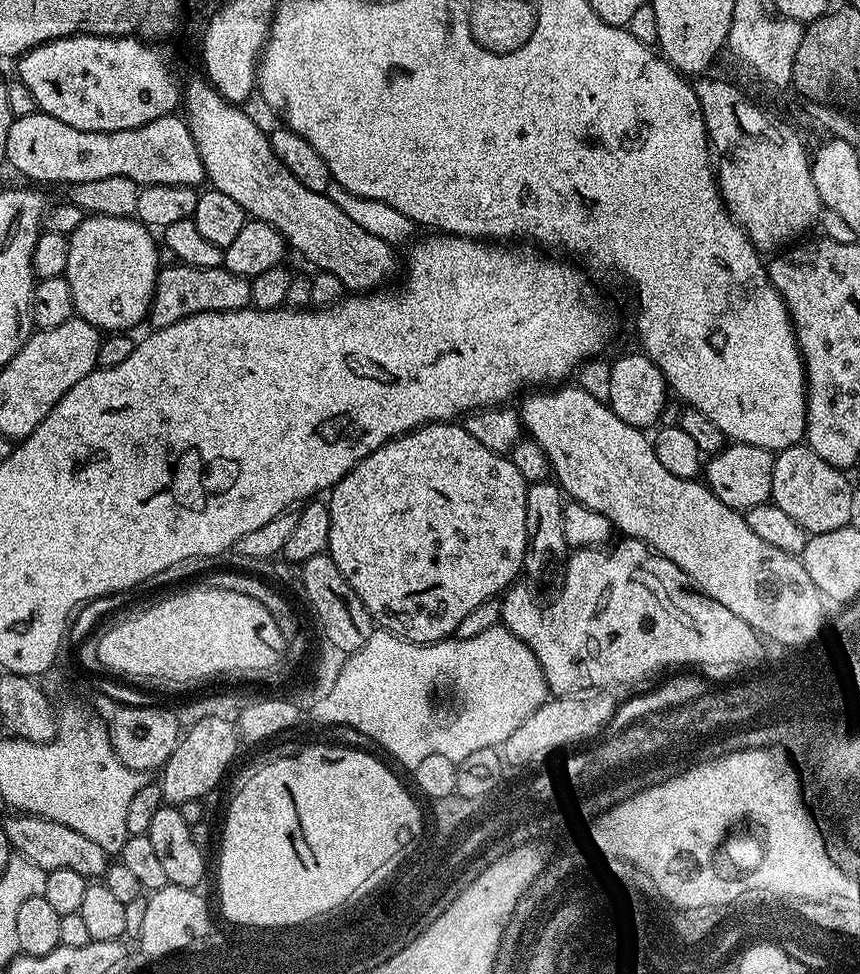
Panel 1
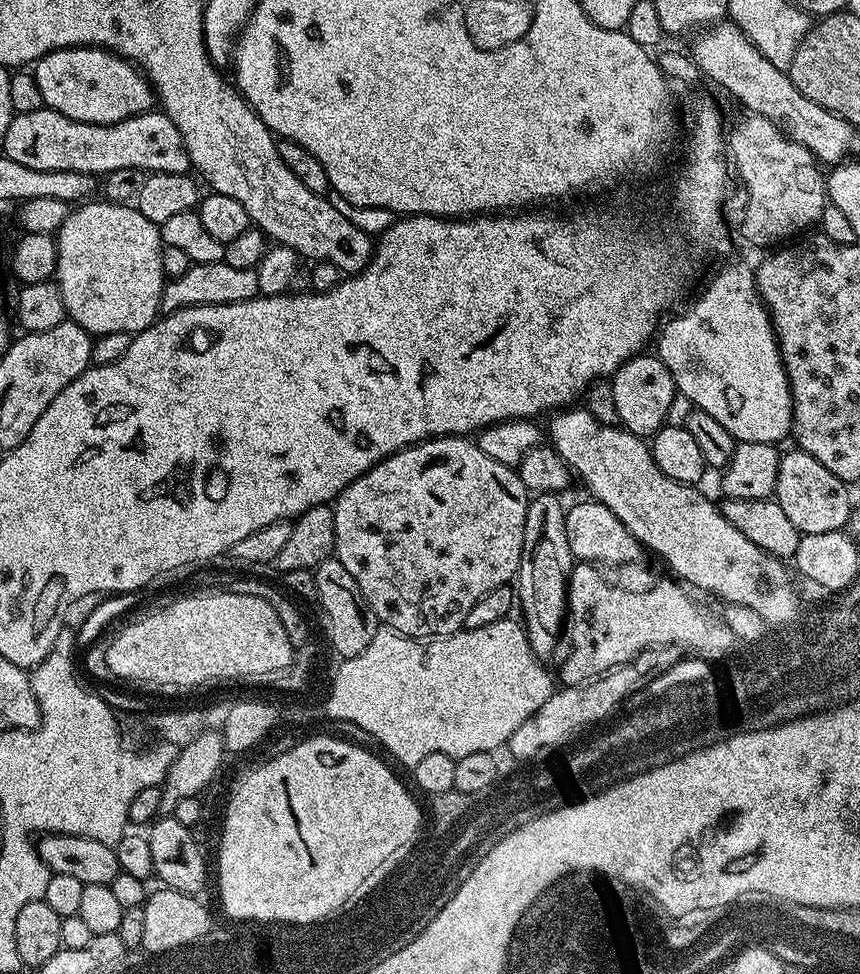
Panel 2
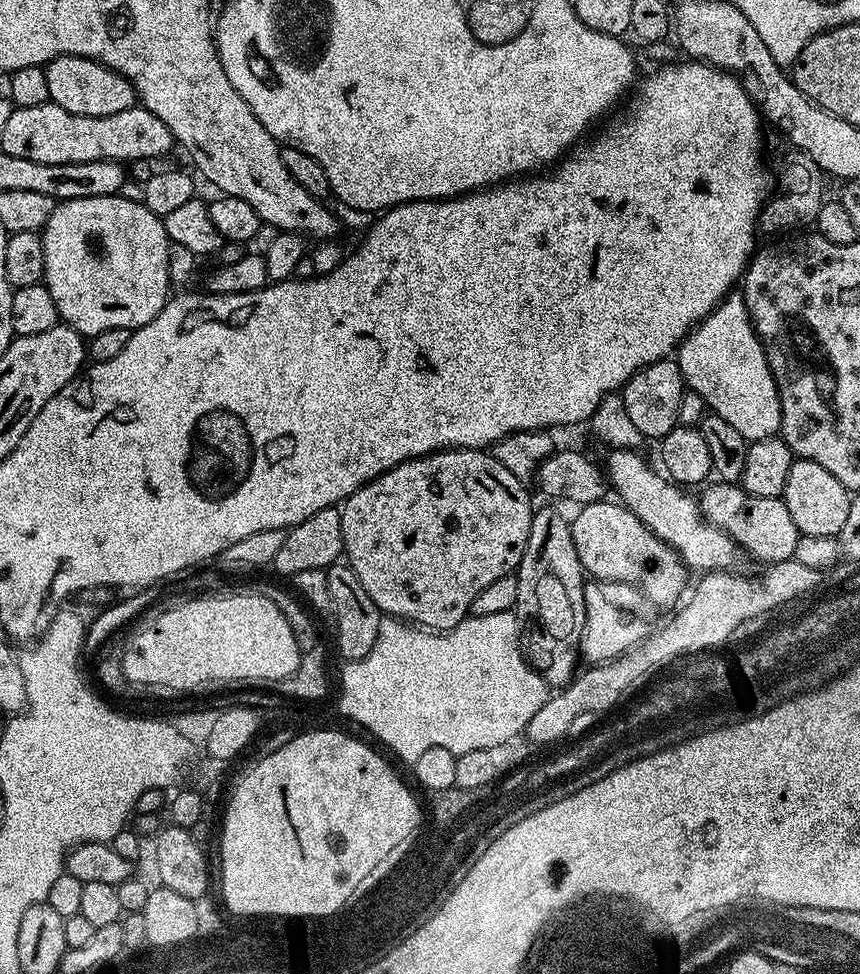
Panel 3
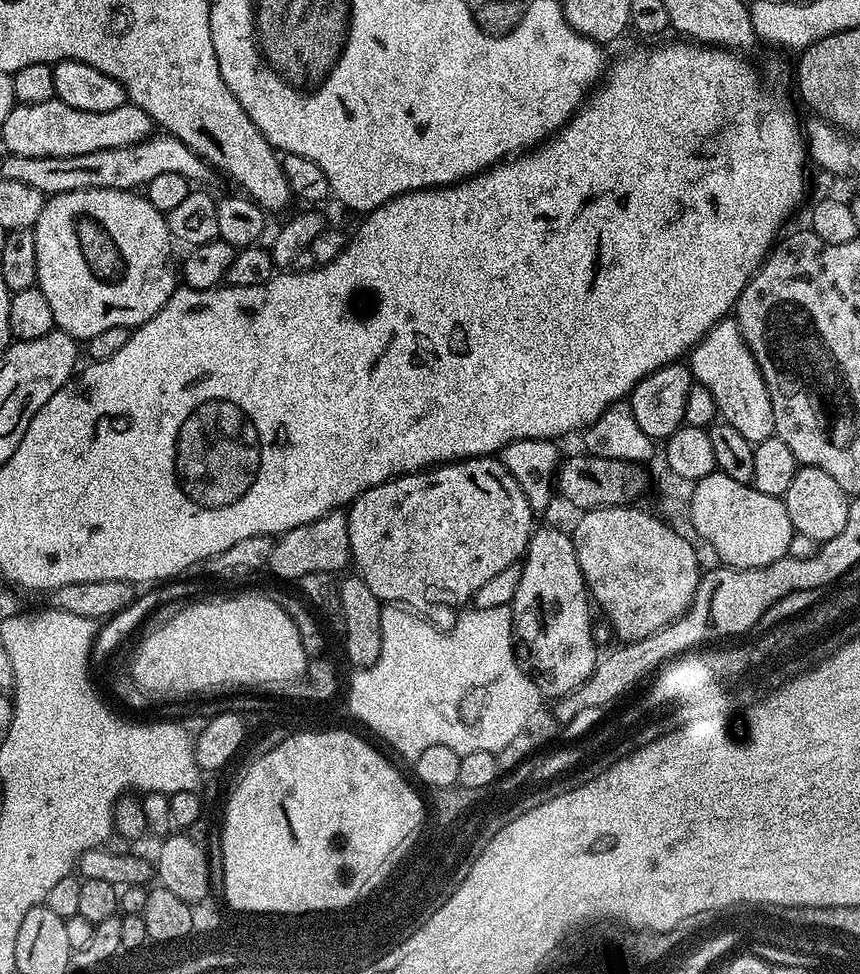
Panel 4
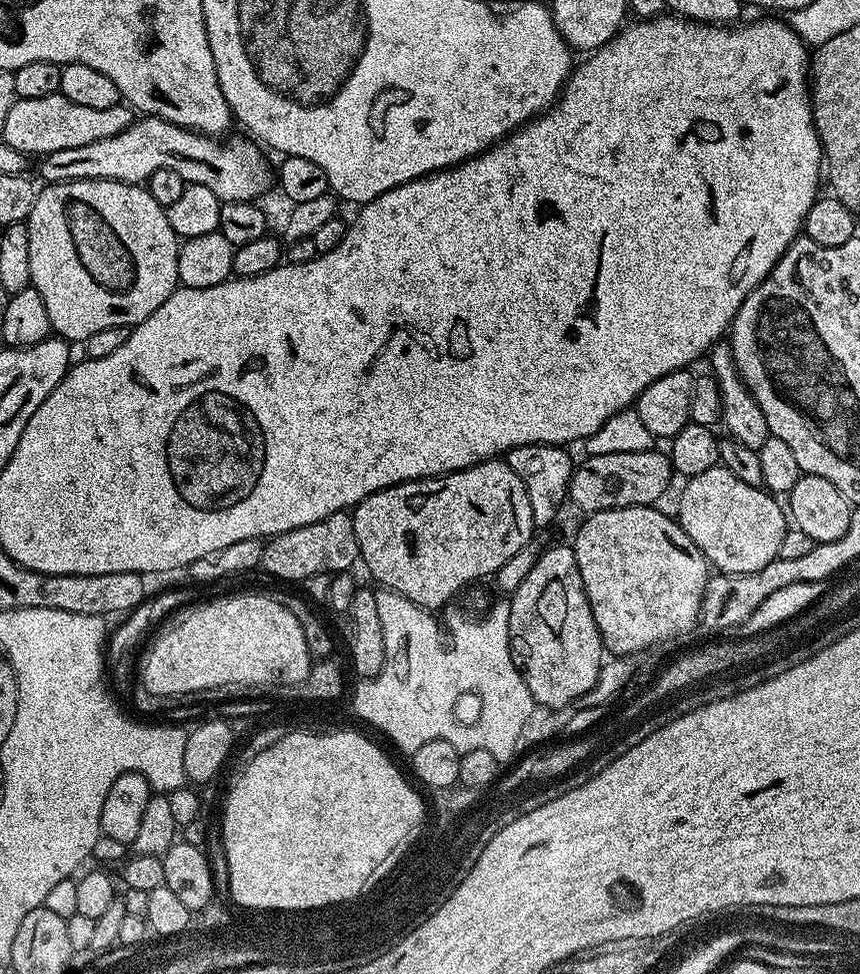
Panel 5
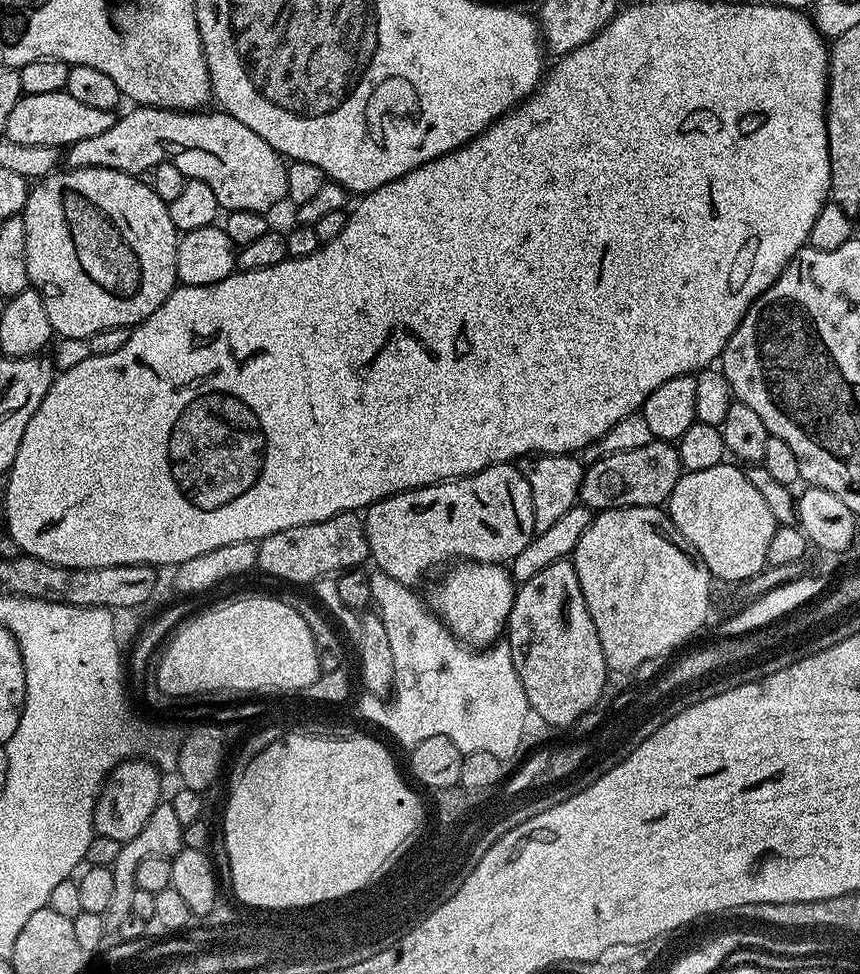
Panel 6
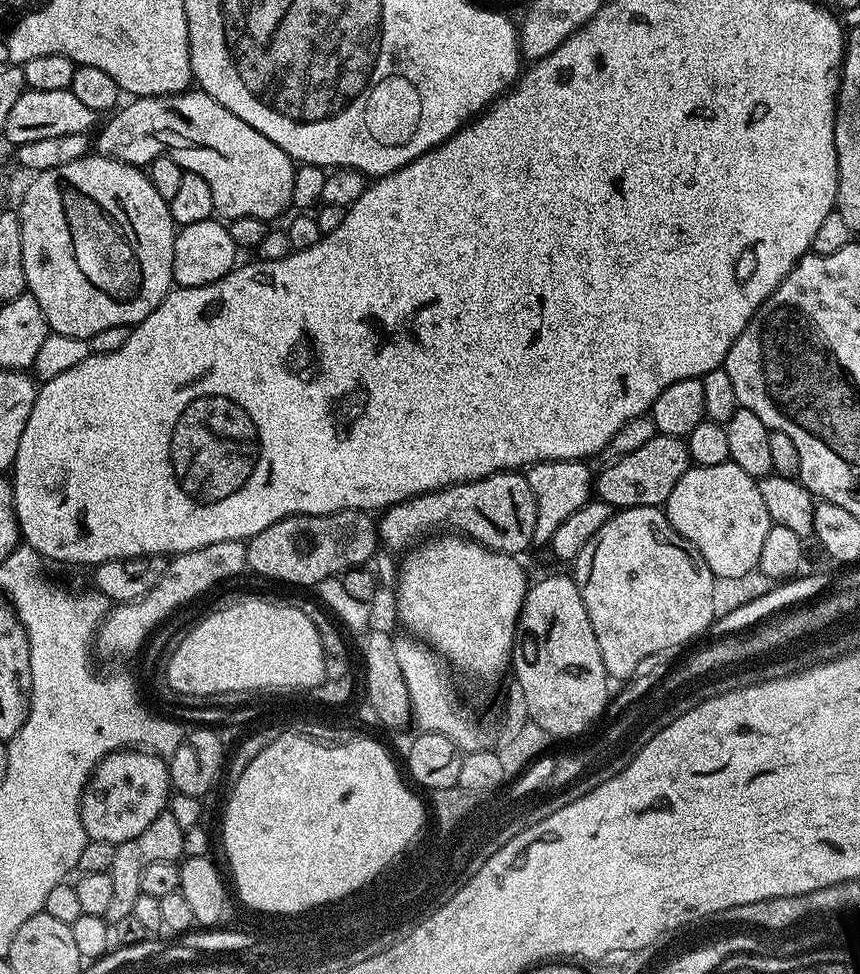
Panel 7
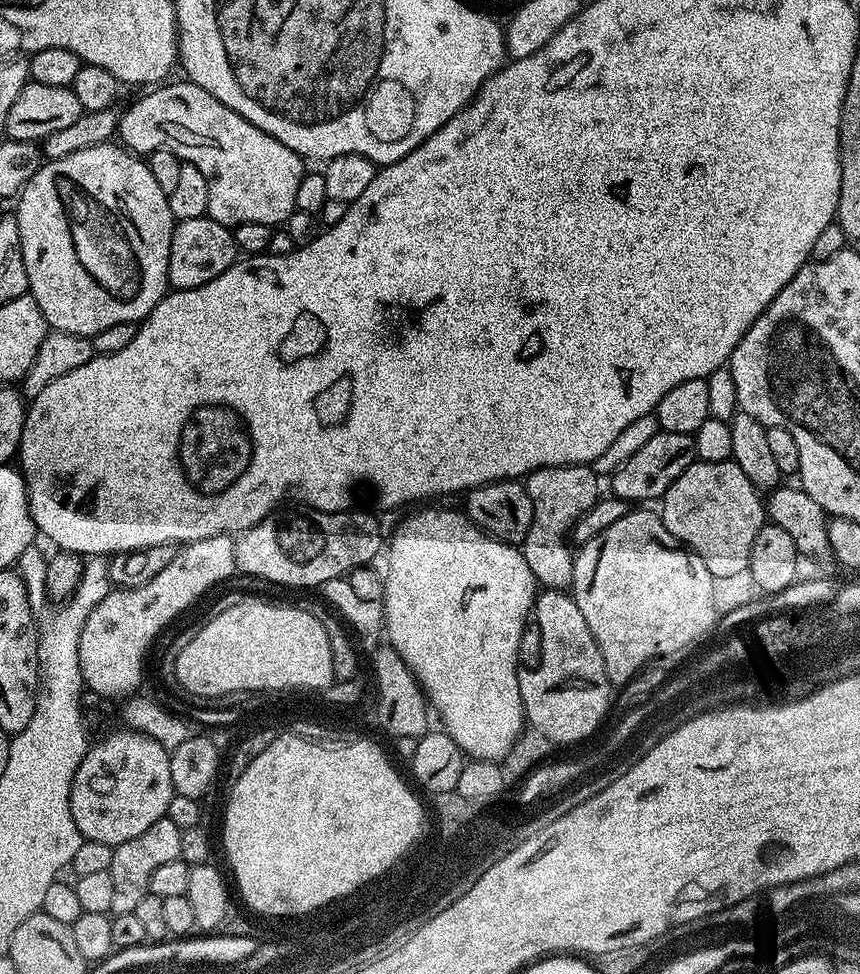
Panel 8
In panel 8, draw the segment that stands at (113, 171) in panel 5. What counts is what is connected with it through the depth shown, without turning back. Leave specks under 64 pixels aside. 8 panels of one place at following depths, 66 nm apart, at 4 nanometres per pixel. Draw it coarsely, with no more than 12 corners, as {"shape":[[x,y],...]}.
{"shape":[[187,78],[118,116],[198,166],[220,224],[283,225],[305,161]]}

